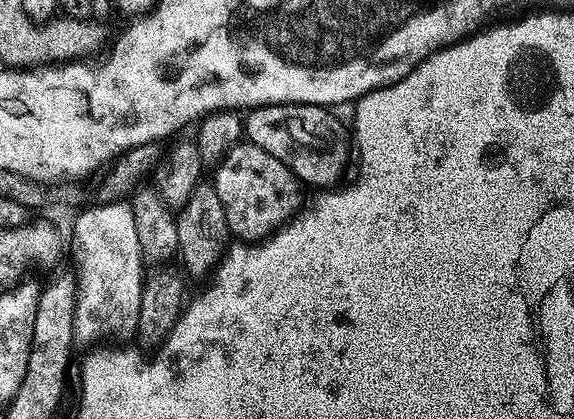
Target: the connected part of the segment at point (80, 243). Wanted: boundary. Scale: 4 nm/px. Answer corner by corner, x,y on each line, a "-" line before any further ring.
116,200
111,204
96,202
92,206
85,207
73,222
78,273
74,334
79,343
88,345
103,341
100,340
103,336
132,336
137,331
146,277
144,251
138,242
131,203

